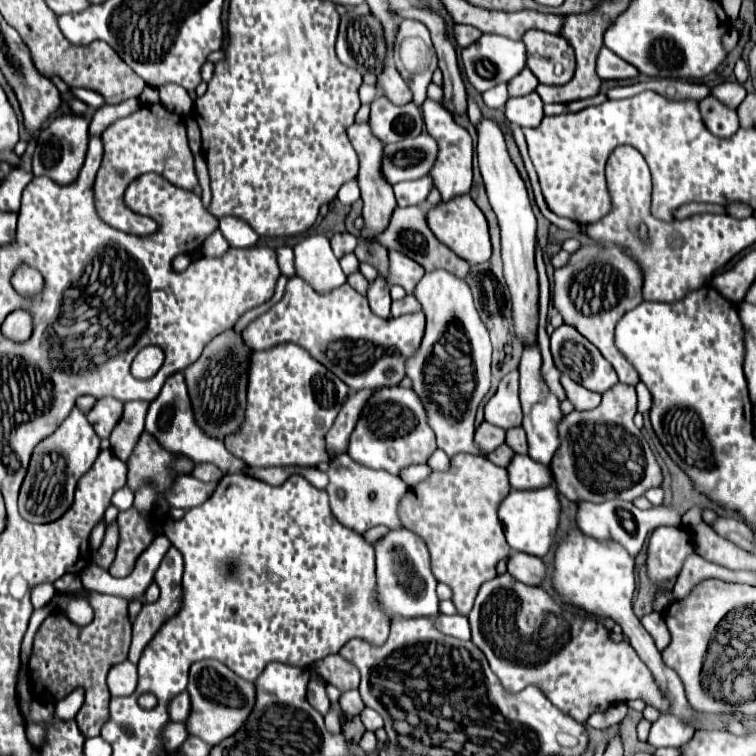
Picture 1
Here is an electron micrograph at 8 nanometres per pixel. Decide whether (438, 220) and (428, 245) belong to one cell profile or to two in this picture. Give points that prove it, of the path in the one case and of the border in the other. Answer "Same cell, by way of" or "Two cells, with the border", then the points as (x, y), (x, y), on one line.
Two cells, with the border (427, 208), (426, 220), (436, 238), (446, 244), (448, 248), (451, 248), (460, 258), (467, 260), (472, 267)

